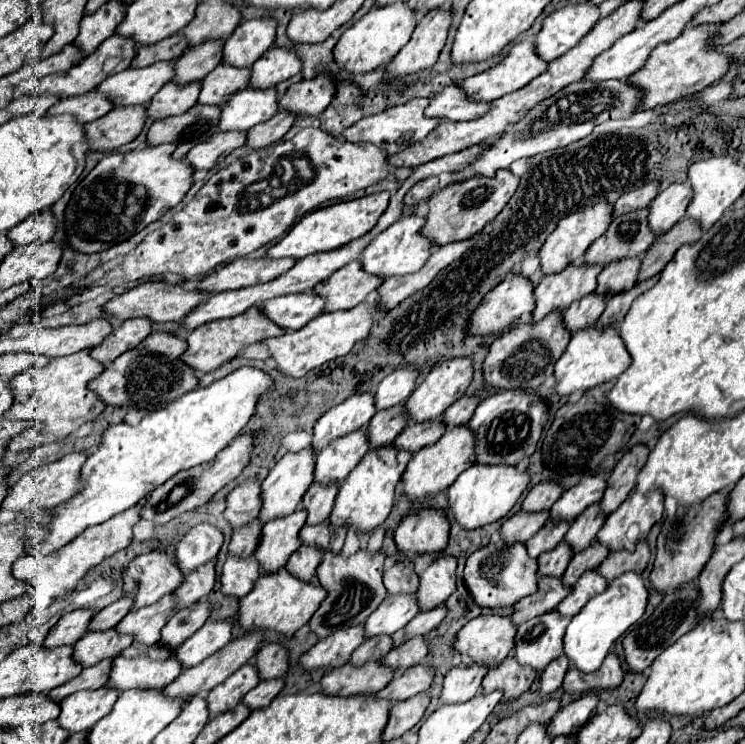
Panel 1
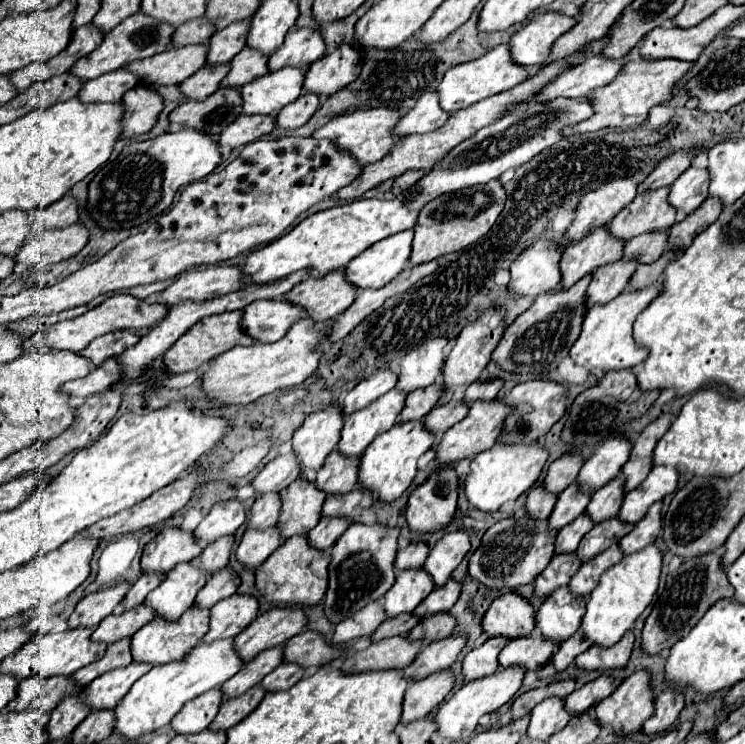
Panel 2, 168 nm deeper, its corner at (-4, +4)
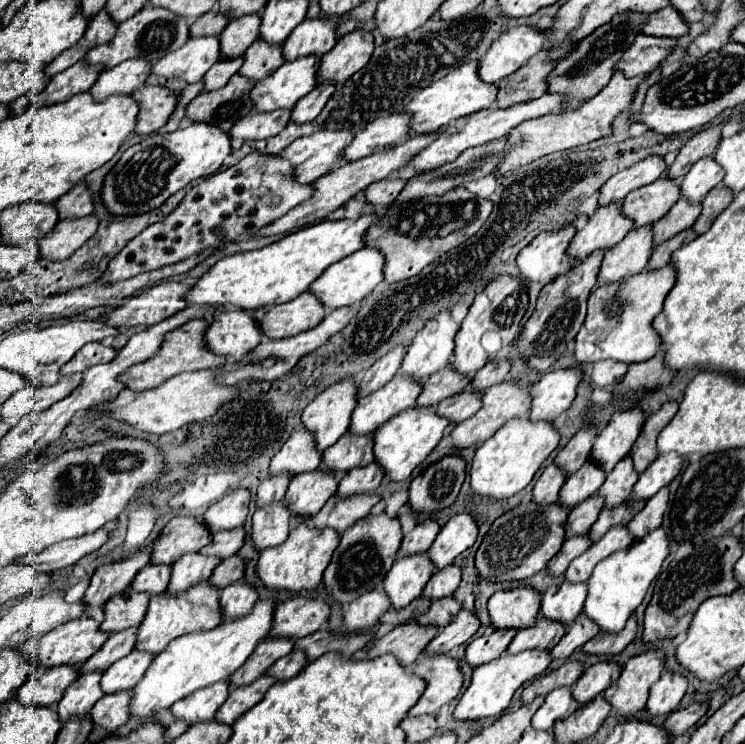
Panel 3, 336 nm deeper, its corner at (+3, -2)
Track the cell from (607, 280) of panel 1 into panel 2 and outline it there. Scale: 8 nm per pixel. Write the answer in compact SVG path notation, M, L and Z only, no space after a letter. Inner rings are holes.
M668 229L644 233L630 239L624 247L626 259L638 259L638 263L652 263L668 249Z

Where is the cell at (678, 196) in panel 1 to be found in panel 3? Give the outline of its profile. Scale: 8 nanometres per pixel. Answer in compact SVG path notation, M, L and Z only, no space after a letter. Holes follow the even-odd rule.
M707 157L697 161L691 171L681 181L681 197L689 203L701 203L703 197L723 181L723 171L719 171L719 165Z

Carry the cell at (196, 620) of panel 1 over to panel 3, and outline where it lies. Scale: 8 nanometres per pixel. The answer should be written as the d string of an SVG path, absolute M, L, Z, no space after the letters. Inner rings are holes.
M233 555L233 557L221 561L215 567L215 571L209 577L209 583L213 583L213 587L217 587L217 589L225 589L227 585L231 585L237 579L241 579L243 577L243 571L245 571L243 559L237 557L237 555Z

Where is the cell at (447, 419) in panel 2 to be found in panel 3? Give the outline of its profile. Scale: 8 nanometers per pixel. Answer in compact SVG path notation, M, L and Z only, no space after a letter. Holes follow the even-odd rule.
M463 391L459 395L453 395L451 399L443 399L443 403L439 403L435 407L435 411L437 411L437 415L441 415L441 417L449 419L453 425L457 425L457 423L473 417L479 411L479 407L481 407L479 399L481 399L481 395L475 395L473 391Z

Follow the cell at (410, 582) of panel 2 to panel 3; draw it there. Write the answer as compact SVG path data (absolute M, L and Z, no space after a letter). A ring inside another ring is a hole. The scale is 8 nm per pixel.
M427 553L399 557L385 577L385 593L389 597L391 607L403 609L411 601L415 601L423 593L433 571L435 569L431 567Z

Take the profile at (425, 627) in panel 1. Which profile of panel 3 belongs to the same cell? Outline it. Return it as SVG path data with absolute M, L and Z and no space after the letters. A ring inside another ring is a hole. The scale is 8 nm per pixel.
M455 565L445 567L443 571L433 573L433 577L429 579L427 587L423 589L423 597L429 599L429 601L437 601L437 599L443 599L443 597L451 597L457 591L459 581L461 581L459 567L455 567Z

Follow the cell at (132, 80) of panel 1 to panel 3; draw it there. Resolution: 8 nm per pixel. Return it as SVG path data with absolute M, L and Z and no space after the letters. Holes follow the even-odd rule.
M195 37L187 39L183 47L167 53L163 59L151 65L151 75L167 79L183 79L185 83L197 83L207 69L219 59L219 37Z

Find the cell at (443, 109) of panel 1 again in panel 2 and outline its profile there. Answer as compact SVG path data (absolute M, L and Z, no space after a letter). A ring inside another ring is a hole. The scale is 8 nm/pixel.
M424 93L416 107L412 107L408 113L404 113L400 117L400 121L394 127L394 133L398 137L406 137L412 133L428 133L434 129L440 129L446 121L448 121L450 113L444 113L438 105L438 95L432 93Z

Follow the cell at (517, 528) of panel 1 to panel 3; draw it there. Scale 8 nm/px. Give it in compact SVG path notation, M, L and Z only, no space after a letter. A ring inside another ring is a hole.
M549 465L533 487L533 501L541 507L555 503L563 483L565 483L565 475L555 465Z

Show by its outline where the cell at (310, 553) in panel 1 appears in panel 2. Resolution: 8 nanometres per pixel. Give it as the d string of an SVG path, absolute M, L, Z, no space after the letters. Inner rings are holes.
M322 517L320 523L308 533L310 545L316 549L328 549L336 543L336 539L350 527L350 521L338 521L338 519L328 519Z

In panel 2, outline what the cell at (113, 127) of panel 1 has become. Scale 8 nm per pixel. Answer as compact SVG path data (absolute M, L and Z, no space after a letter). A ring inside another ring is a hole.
M138 85L130 89L124 95L122 103L126 109L122 119L122 125L124 125L122 137L136 137L136 135L148 133L156 125L158 115L164 109L162 97L146 85Z

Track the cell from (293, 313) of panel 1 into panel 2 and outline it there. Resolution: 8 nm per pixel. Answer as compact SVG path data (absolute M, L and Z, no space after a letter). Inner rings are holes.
M254 301L242 313L242 331L258 343L274 343L306 313L288 301Z

